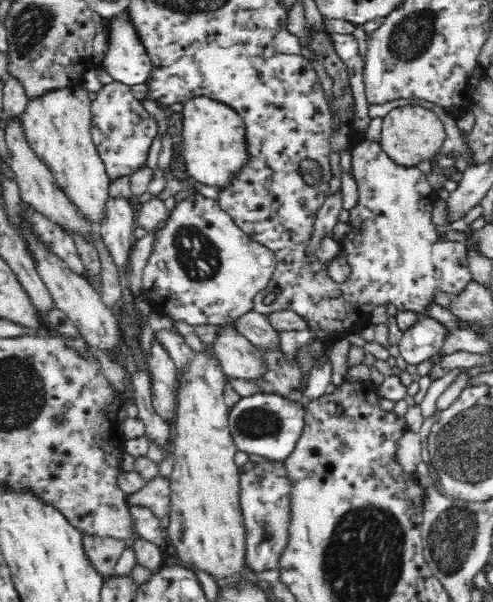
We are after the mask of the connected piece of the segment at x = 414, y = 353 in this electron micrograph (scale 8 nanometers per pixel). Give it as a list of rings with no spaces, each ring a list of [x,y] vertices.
[[[427,316],[421,317],[403,333],[398,344],[400,354],[413,370],[417,364],[439,354],[447,336],[449,329],[443,322]]]

